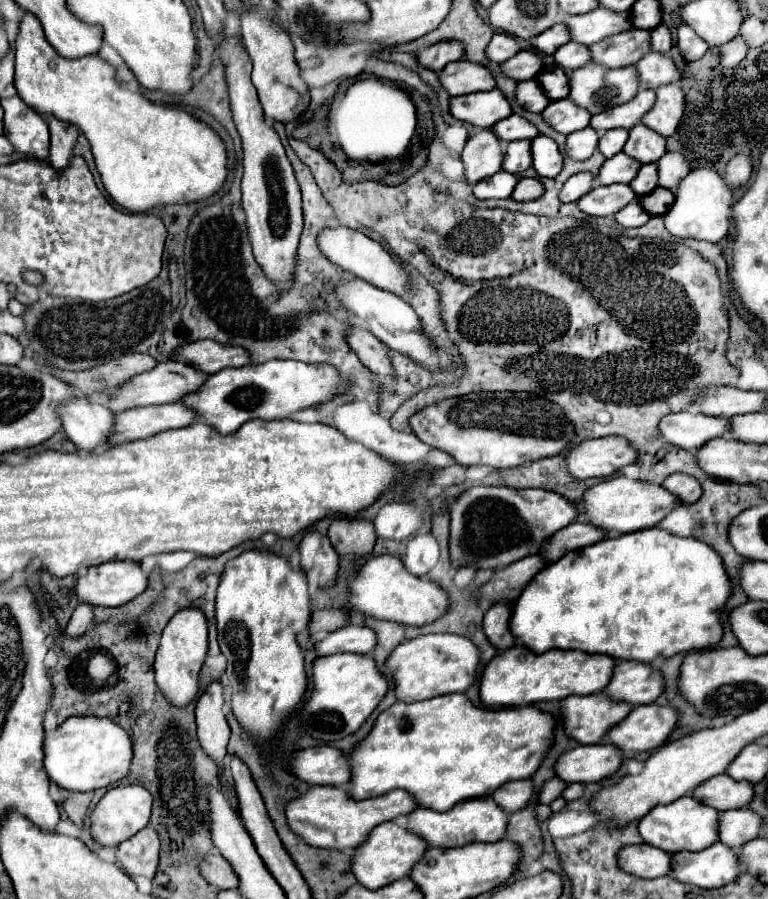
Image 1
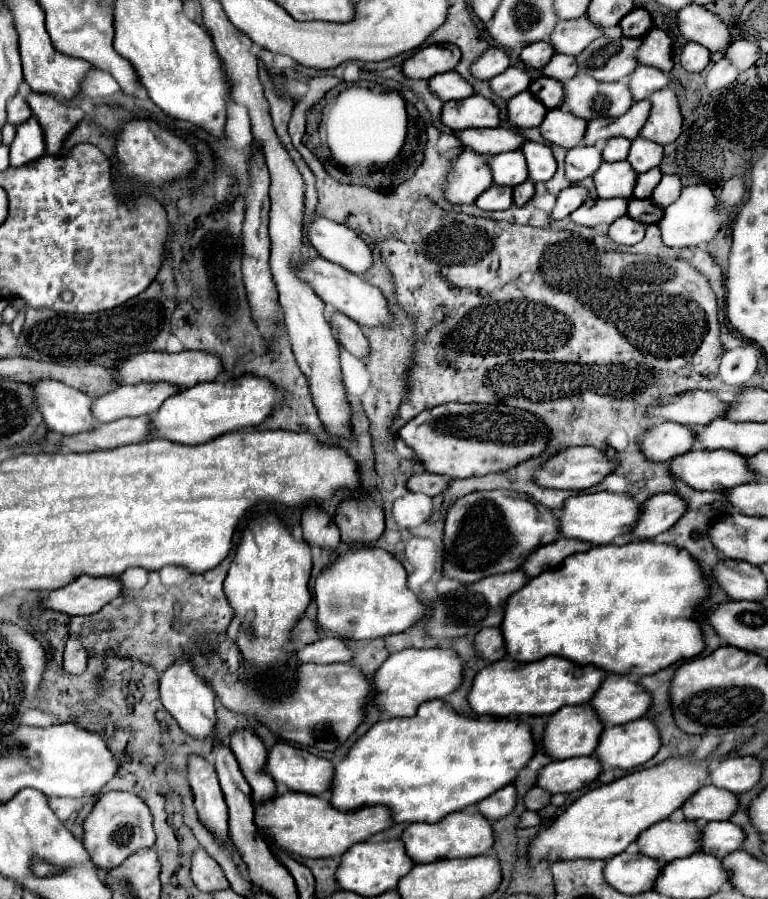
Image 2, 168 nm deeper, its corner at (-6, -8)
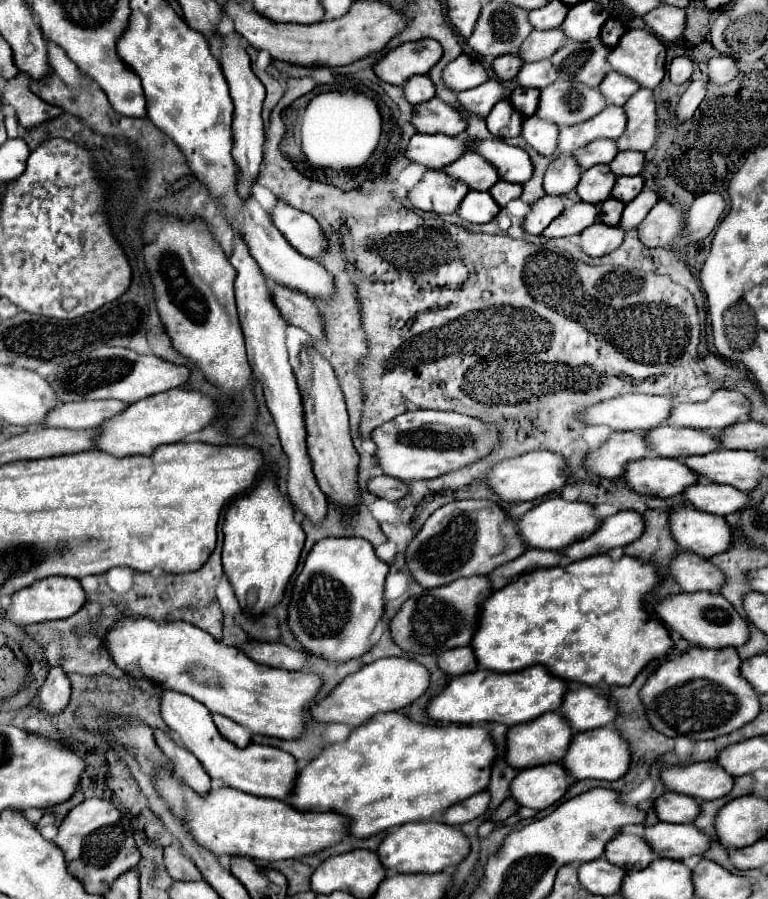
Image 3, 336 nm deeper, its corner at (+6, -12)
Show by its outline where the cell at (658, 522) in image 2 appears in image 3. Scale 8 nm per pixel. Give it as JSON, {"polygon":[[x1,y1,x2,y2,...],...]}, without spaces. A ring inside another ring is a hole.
{"polygon":[[629,510,617,512,609,518,605,518,593,536,567,546,563,550,563,554,571,560,605,554,611,548,625,546,625,544,631,544,633,540,637,540,637,536,641,536,641,532,645,532,643,524,645,524,645,520,641,520,639,512,629,512]]}

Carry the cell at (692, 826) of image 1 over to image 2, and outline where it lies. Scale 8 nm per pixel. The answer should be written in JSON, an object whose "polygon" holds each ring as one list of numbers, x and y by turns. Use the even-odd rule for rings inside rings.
{"polygon":[[661,820,647,828,645,832,641,832,635,844,639,846,639,854,649,856,663,866,675,858,689,856,699,850,697,828,703,828,703,824,687,820,683,822]]}

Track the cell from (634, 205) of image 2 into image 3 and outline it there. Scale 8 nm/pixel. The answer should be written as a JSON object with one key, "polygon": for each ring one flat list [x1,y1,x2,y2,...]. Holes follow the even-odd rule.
{"polygon":[[615,198,605,200,605,202,601,204,601,222,609,224,609,226,619,226,623,208,625,208,625,204,621,204,621,202,615,200]]}

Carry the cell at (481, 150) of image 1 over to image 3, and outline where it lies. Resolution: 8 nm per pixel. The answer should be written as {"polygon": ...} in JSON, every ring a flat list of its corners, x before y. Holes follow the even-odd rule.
{"polygon":[[427,170,423,180,409,192,409,200,419,210,453,214,467,192,469,186,453,180,451,176,445,176,445,170]]}

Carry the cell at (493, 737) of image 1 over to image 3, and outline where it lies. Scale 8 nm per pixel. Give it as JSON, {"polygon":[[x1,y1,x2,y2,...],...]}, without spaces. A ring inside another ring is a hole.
{"polygon":[[387,712,387,714,381,714,381,716,375,716,375,720,369,720,365,722,365,726,359,726,355,728,349,738,345,742,339,742,339,744,329,744,327,748,321,750,321,754,309,764,305,766,299,776,297,776,297,782,295,782,295,790,293,794,287,798,287,802,293,806,293,808,299,808,299,810,309,810,309,812,339,812,339,814,345,814,351,818,351,834,357,836,357,838,367,838,367,836,373,836,377,832,383,832,383,830,389,830,393,826,399,826,399,824,407,824,407,822,419,822,419,820,427,820,435,814,441,814,445,812,445,808,449,808,449,804,457,804,457,800,467,800,469,796,473,796,473,792,483,792,487,790,489,786,489,780,491,780,491,768,493,768,493,762,497,758,497,746,493,744,493,738,491,738,491,732,481,728,481,726,425,726,425,724,419,724,419,722,413,722,411,718,407,718,405,714,401,712]]}

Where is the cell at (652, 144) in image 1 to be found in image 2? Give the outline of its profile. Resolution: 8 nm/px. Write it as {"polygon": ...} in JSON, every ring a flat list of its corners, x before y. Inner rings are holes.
{"polygon":[[639,136,631,144,631,152,627,156,627,162,633,166,633,170,637,174,641,174,641,172,647,172,647,170,659,166,661,158,663,158,663,146,653,144,651,140,645,140]]}

